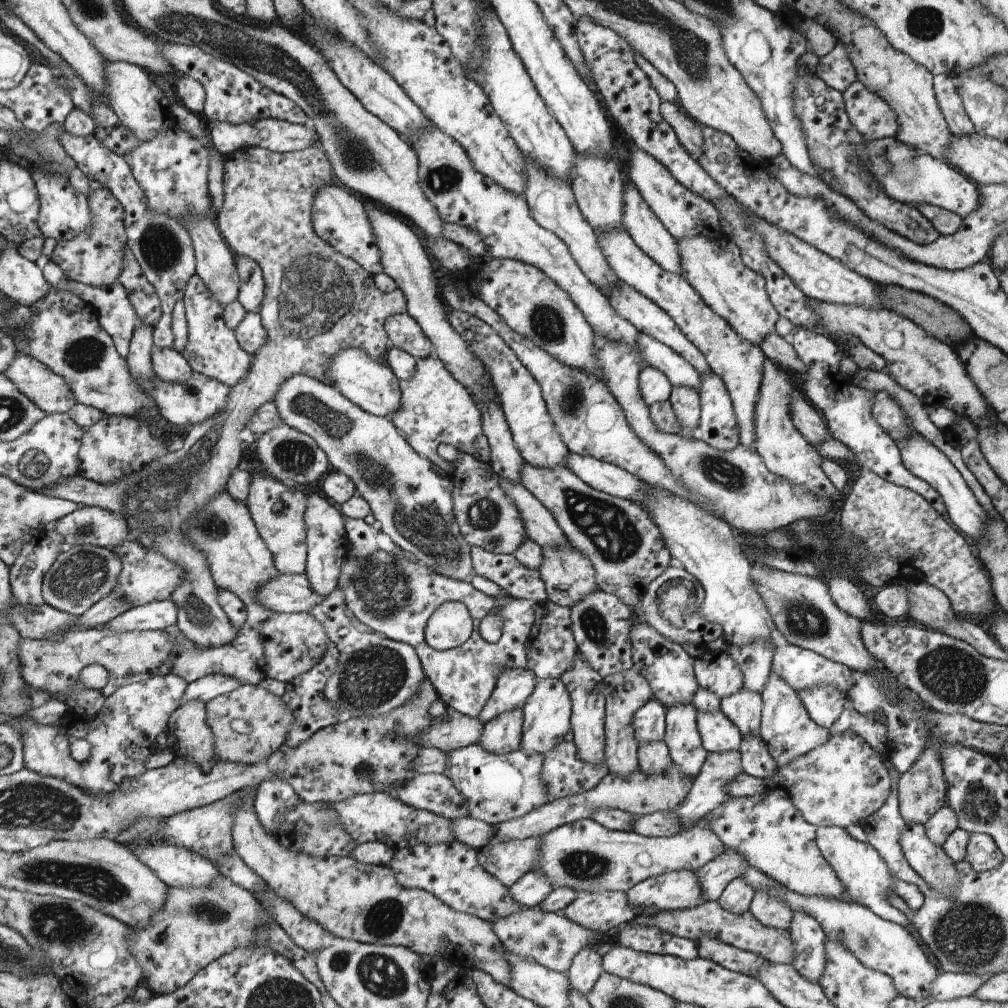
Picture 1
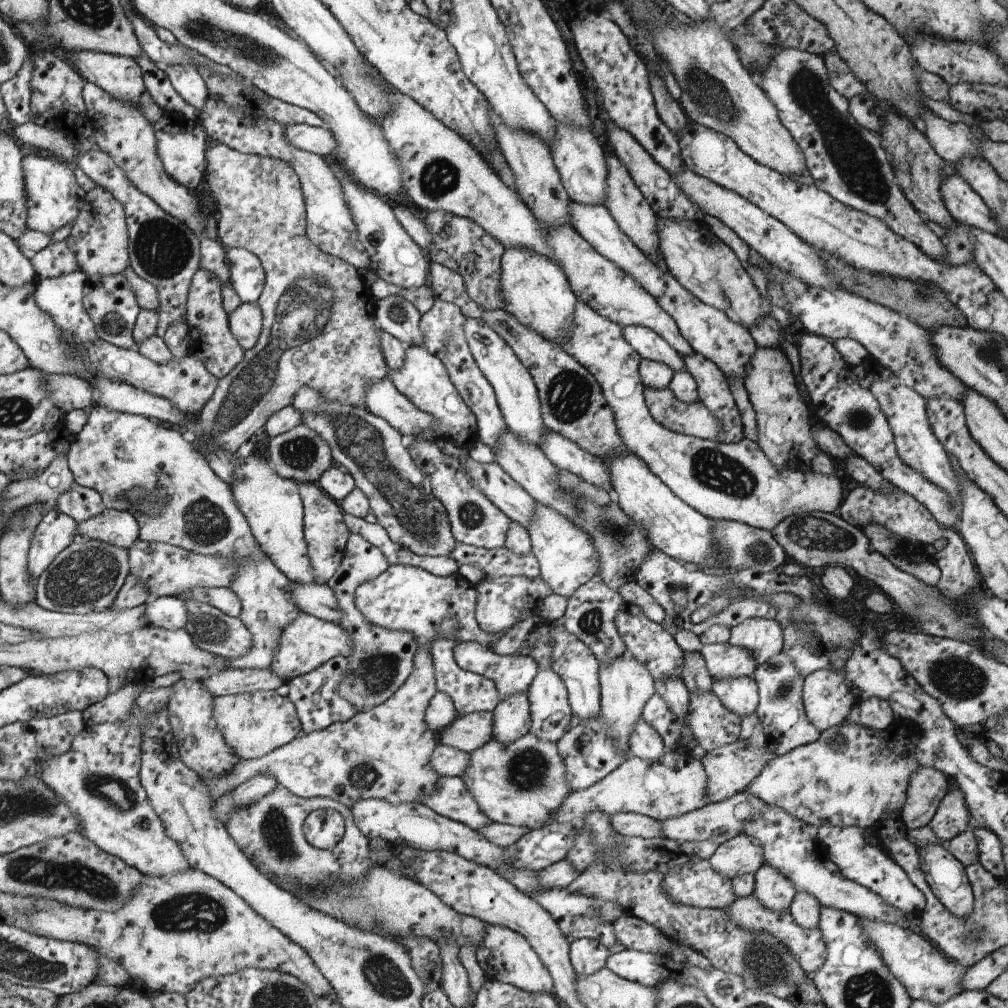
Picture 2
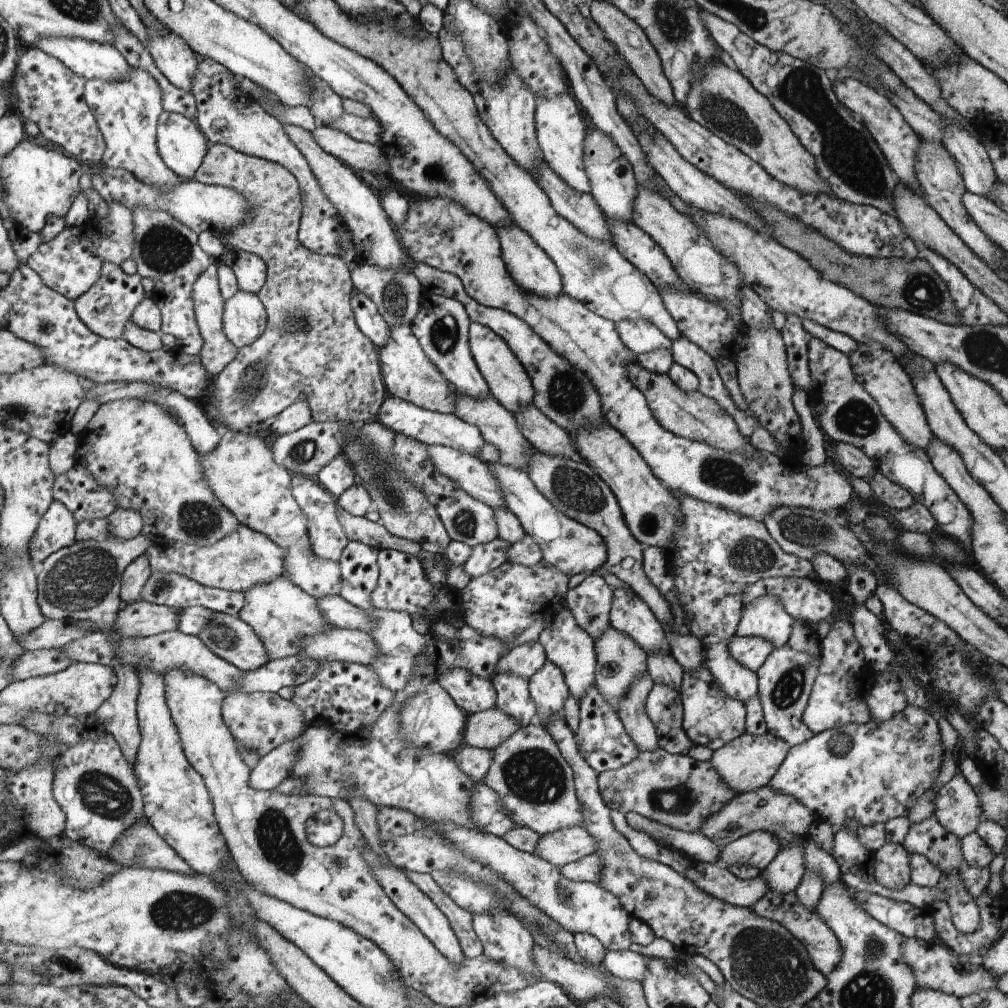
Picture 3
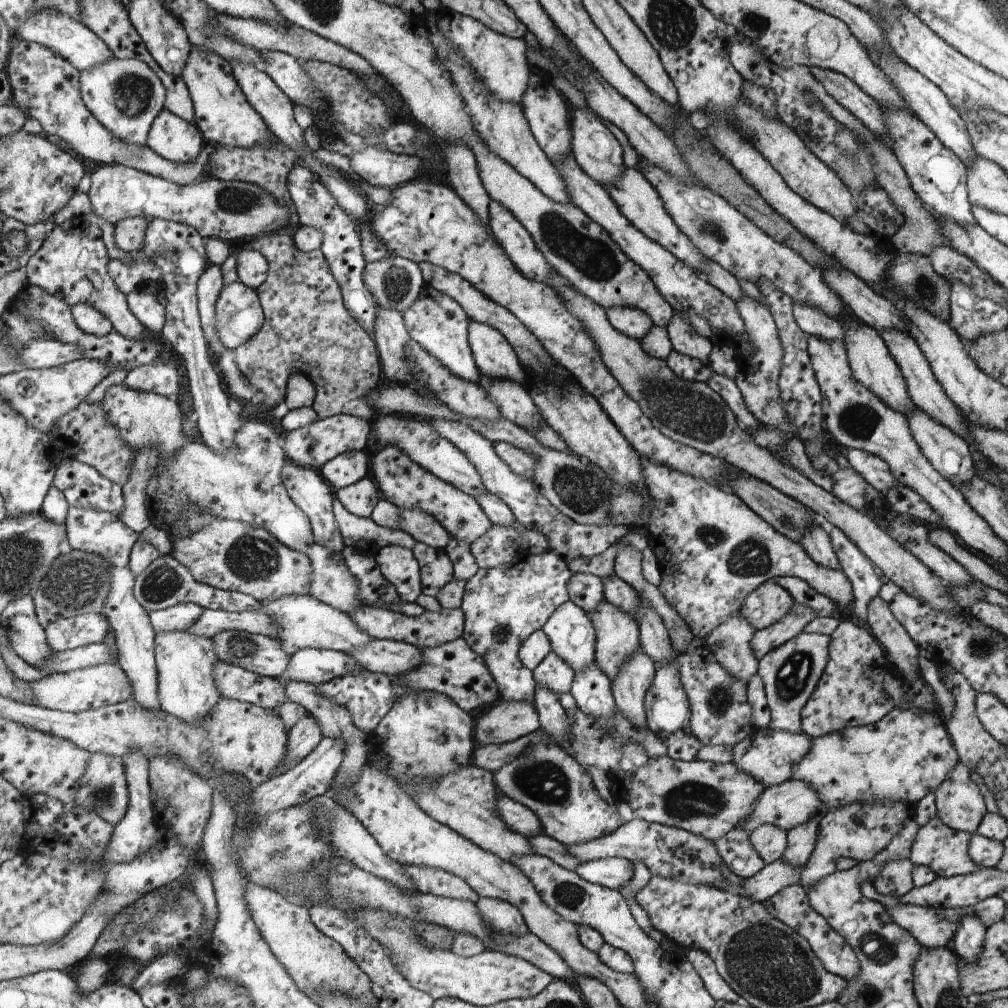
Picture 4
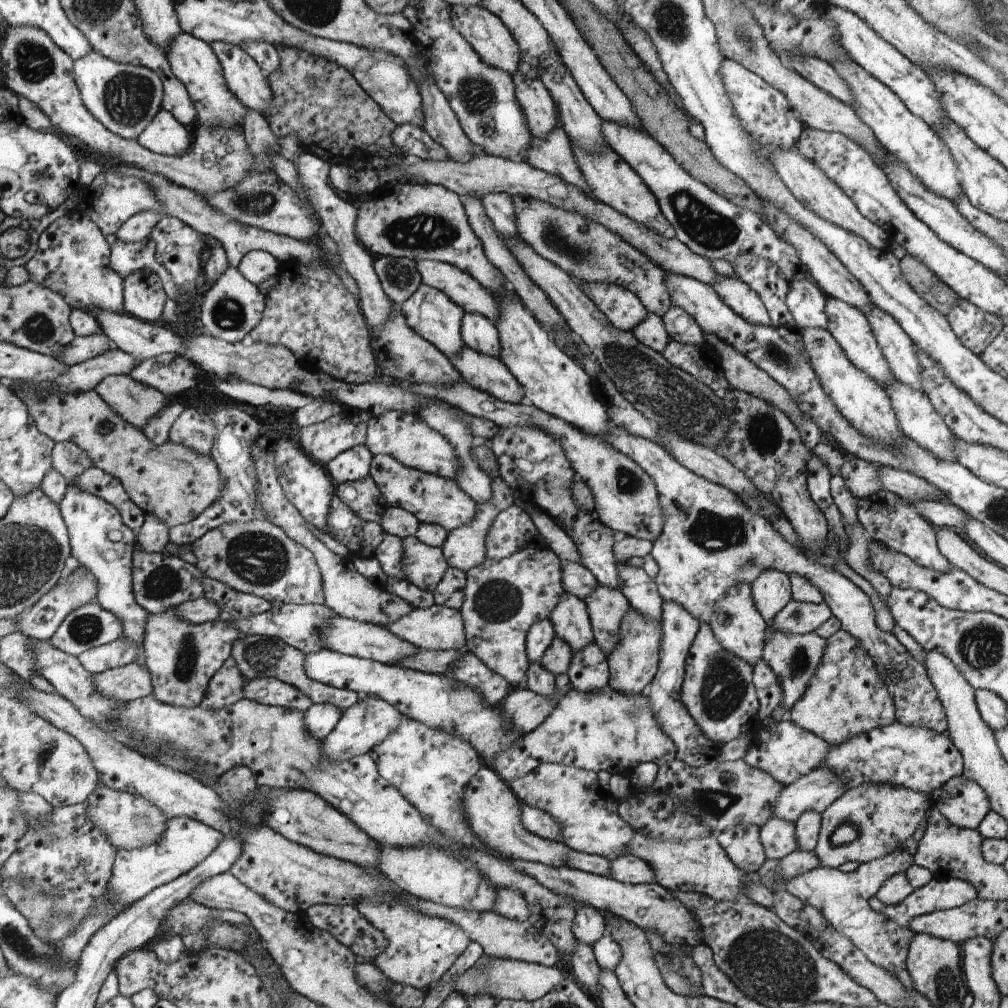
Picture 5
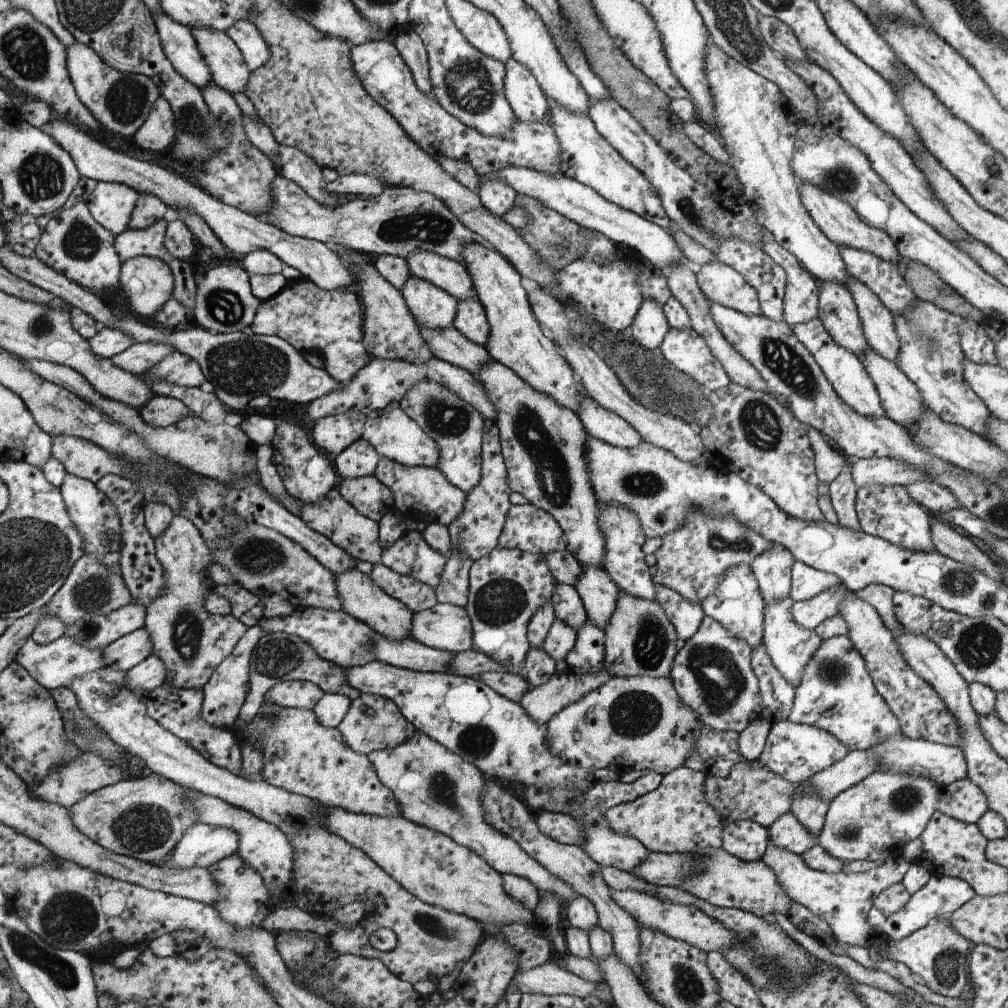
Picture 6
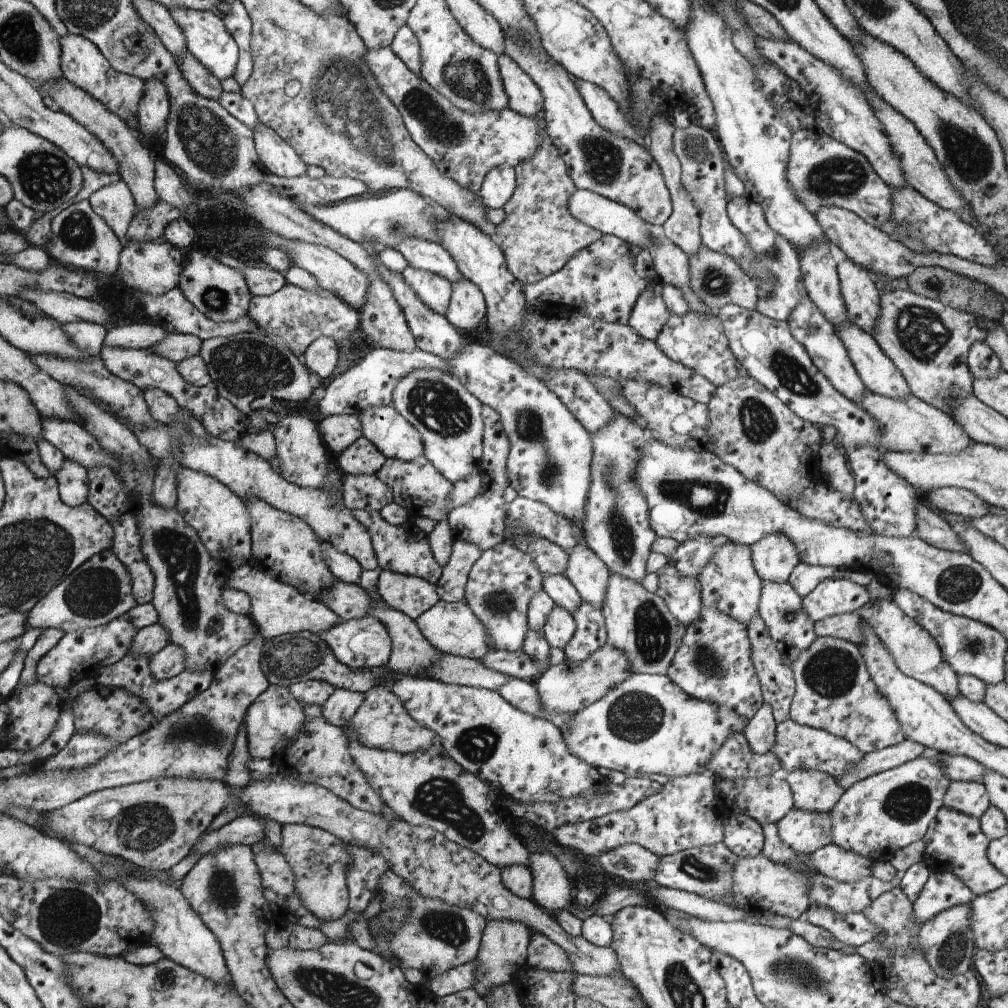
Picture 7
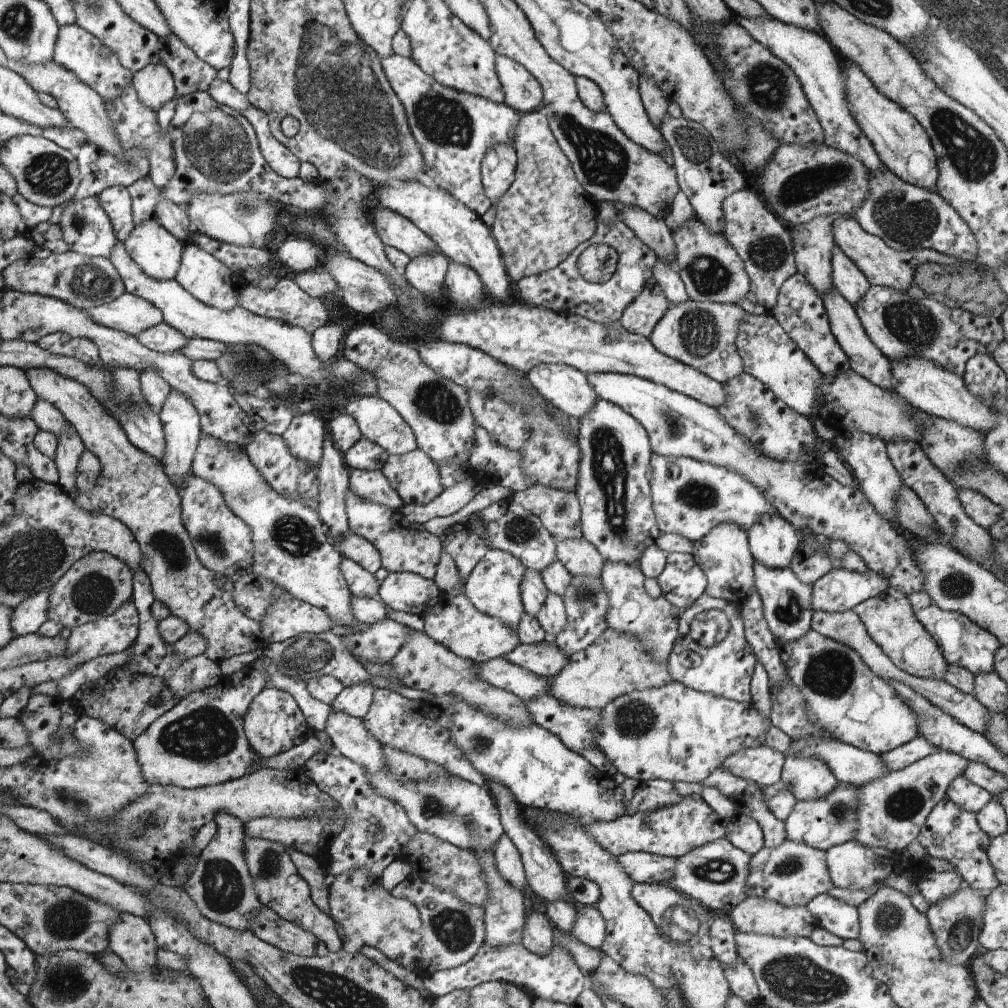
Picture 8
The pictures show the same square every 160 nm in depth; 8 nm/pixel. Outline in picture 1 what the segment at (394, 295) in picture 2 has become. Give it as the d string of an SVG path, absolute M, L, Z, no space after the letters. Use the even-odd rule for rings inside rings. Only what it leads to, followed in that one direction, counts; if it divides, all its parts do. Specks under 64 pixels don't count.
M407 312L396 313L386 320L390 346L400 347L415 359L428 357L432 343L421 326Z

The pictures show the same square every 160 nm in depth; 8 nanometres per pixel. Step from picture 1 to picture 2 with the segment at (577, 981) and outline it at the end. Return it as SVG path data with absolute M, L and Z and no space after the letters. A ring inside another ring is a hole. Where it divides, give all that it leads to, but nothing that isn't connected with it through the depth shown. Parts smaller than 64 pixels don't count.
M589 938L570 940L571 963L578 975L591 975L607 963L608 949L600 941Z

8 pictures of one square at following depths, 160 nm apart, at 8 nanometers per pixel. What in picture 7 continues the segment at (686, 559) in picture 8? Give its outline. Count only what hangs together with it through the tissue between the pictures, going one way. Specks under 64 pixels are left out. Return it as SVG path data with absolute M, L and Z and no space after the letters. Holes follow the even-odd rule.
M669 562L665 569L659 573L659 588L656 595L660 596L672 616L684 624L690 626L701 612L701 588L697 578L680 576L674 564Z

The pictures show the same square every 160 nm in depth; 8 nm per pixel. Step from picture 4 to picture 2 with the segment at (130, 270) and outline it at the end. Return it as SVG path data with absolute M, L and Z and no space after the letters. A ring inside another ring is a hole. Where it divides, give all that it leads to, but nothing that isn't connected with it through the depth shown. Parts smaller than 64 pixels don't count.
M123 273L89 275L84 292L83 305L98 330L99 339L120 348L133 348L136 344L133 328L141 308L126 276Z

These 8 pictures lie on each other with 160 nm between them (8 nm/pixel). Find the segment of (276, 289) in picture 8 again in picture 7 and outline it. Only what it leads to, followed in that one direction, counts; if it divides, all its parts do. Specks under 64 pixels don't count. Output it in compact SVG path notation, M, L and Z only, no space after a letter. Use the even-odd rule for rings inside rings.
M287 283L274 295L253 296L249 315L264 335L276 337L284 342L298 358L302 358L316 338L320 336L332 338L338 347L338 365L332 378L344 374L342 370L346 370L352 358L356 356L354 344L348 336L358 329L358 312L352 310L352 306L348 306L343 298L338 298L325 289L322 292L310 292Z

